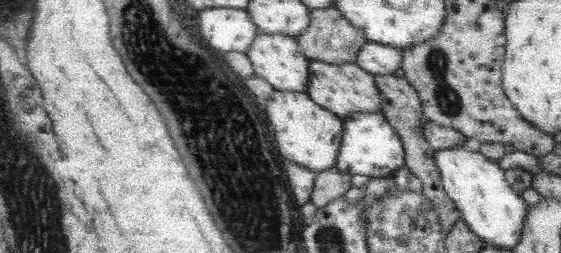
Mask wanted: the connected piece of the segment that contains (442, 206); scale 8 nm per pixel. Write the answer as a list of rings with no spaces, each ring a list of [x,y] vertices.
[[[382,74],[381,76],[376,76],[376,78],[378,89],[382,93],[382,113],[387,117],[387,121],[394,127],[394,130],[398,132],[402,141],[404,141],[406,166],[422,181],[422,192],[434,202],[444,226],[444,233],[448,235],[452,231],[453,225],[463,215],[458,209],[457,203],[448,195],[444,187],[440,169],[436,165],[436,150],[424,138],[426,117],[418,91],[415,90],[415,87],[412,87],[411,82],[405,76],[396,77],[392,74]]]

